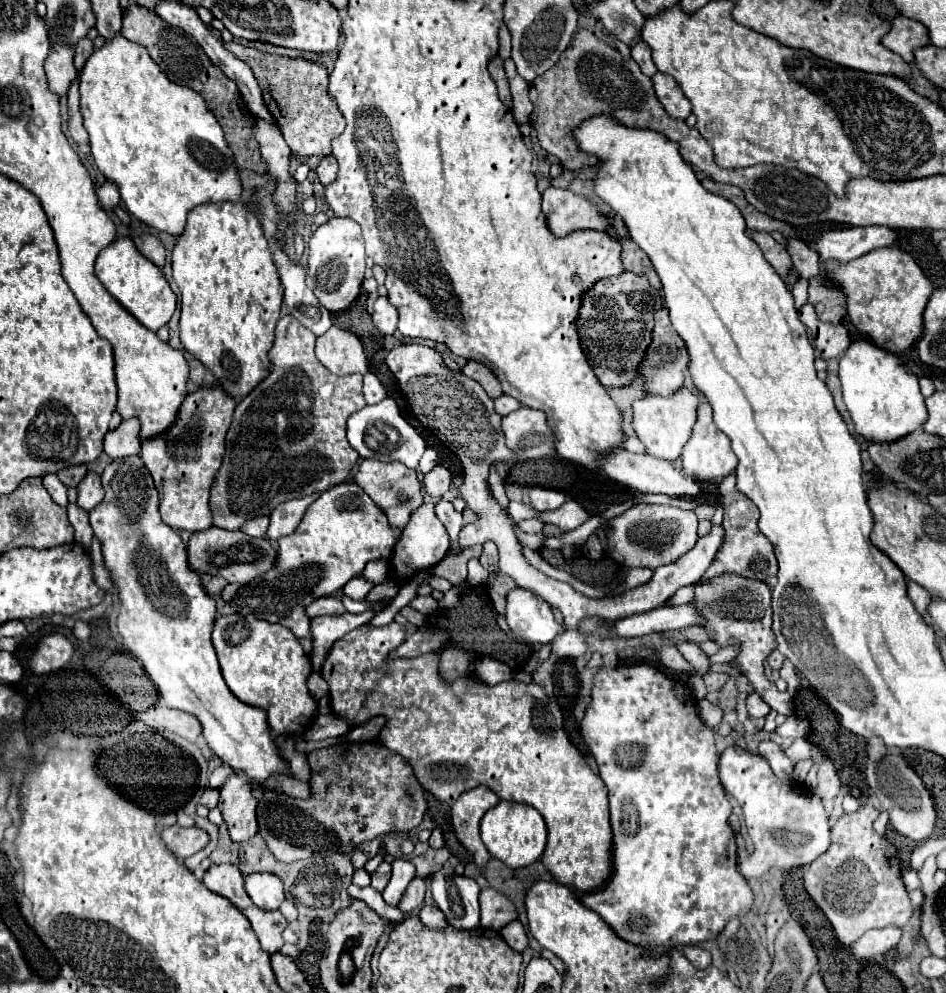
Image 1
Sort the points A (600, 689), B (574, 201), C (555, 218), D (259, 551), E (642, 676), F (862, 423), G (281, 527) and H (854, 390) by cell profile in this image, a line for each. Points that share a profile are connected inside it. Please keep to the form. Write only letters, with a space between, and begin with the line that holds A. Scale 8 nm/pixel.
A E
B C
D
F H
G

